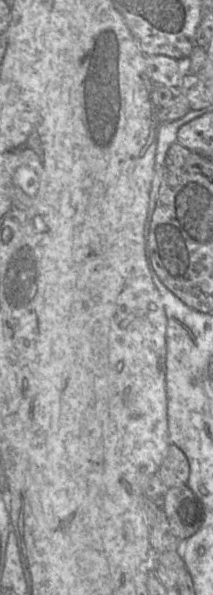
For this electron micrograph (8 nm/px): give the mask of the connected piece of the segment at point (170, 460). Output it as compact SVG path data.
M170 443L158 474L168 488L187 485L190 464L185 453L177 445Z

